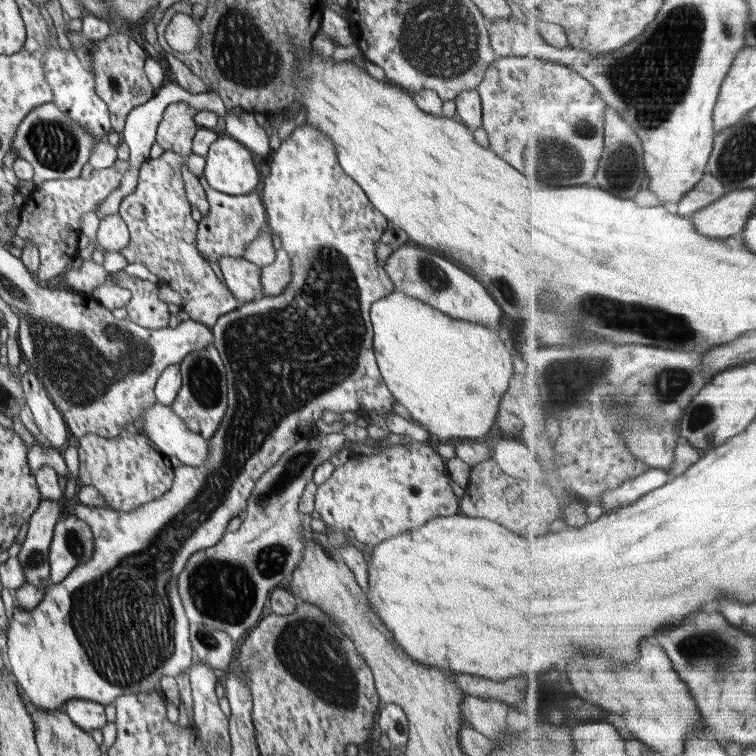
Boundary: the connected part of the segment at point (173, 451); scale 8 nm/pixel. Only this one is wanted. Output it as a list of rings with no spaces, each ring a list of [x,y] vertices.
[[[156,402],[143,414],[141,432],[165,456],[176,456],[181,464],[203,466],[209,456],[209,442],[192,432],[170,406]]]

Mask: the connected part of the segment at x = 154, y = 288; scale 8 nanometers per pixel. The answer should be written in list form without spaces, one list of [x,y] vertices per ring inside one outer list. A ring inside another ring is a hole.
[[[124,271],[114,274],[115,285],[131,292],[131,299],[127,304],[127,318],[134,324],[146,328],[163,328],[168,326],[168,303],[160,300],[158,289],[160,285],[140,278],[132,278]]]

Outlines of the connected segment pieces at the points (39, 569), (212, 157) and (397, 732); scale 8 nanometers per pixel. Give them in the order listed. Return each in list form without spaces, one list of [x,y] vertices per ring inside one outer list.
[[[43,499],[29,520],[28,533],[16,557],[25,574],[26,583],[44,589],[50,584],[50,543],[56,523],[61,520],[59,501]]]
[[[219,135],[205,159],[203,177],[212,189],[232,196],[256,190],[258,170],[252,154],[237,140]]]
[[[381,702],[378,714],[380,730],[389,736],[391,744],[406,745],[409,739],[408,720],[401,706]]]

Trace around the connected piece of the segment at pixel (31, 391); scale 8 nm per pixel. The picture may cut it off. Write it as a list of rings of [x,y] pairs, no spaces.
[[[30,370],[21,376],[21,383],[34,423],[54,448],[62,446],[68,440],[66,422],[49,397],[46,387]]]

